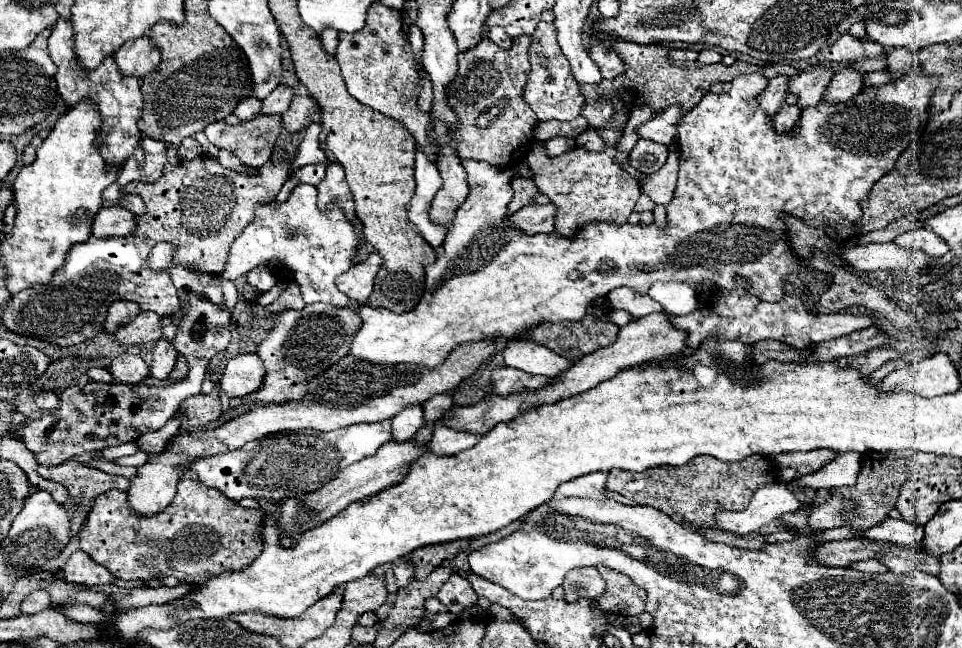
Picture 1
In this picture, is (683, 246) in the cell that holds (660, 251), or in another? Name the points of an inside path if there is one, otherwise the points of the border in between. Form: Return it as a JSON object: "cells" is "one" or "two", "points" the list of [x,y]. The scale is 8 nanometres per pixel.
{"cells":"one","points":[[663,258]]}

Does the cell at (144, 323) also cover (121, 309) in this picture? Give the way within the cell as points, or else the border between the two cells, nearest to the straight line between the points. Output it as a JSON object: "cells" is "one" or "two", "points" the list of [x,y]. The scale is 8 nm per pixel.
{"cells":"two","points":[[111,334],[115,332],[117,328],[120,328],[123,324],[128,324],[131,320],[134,320],[140,311]]}

